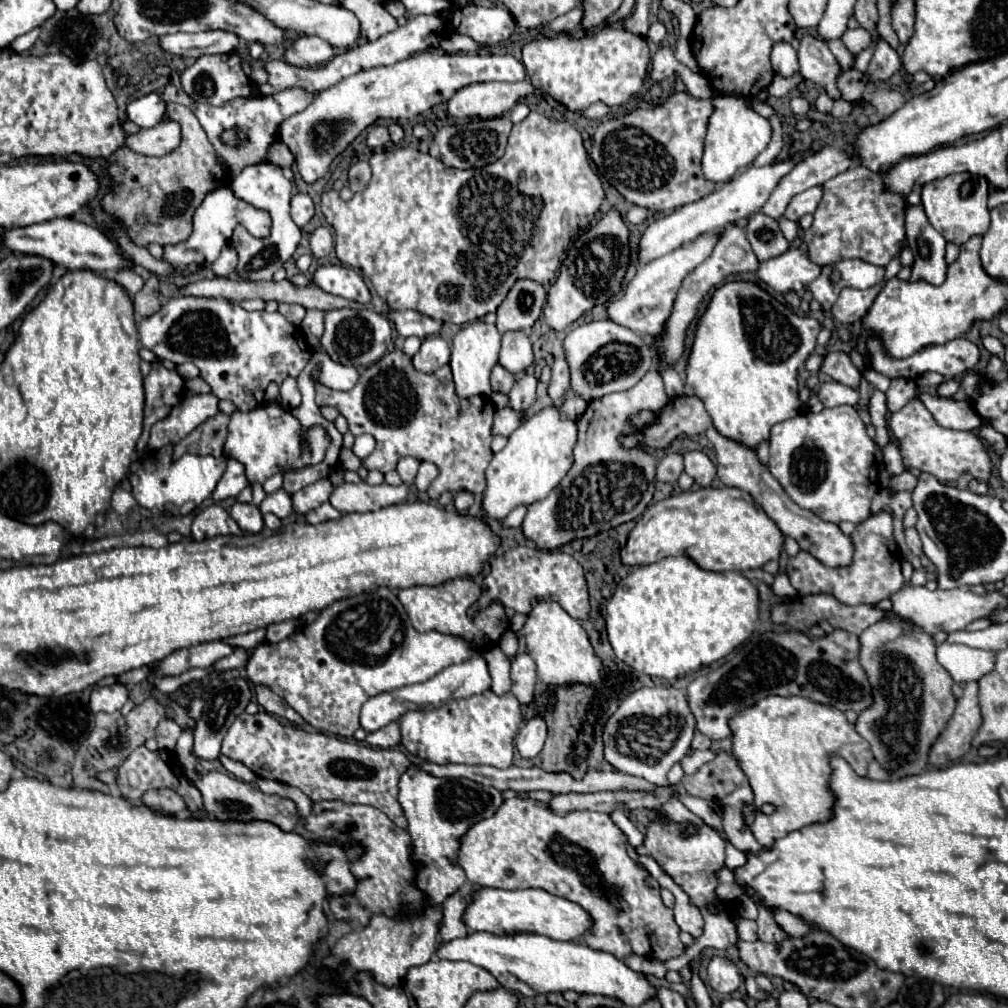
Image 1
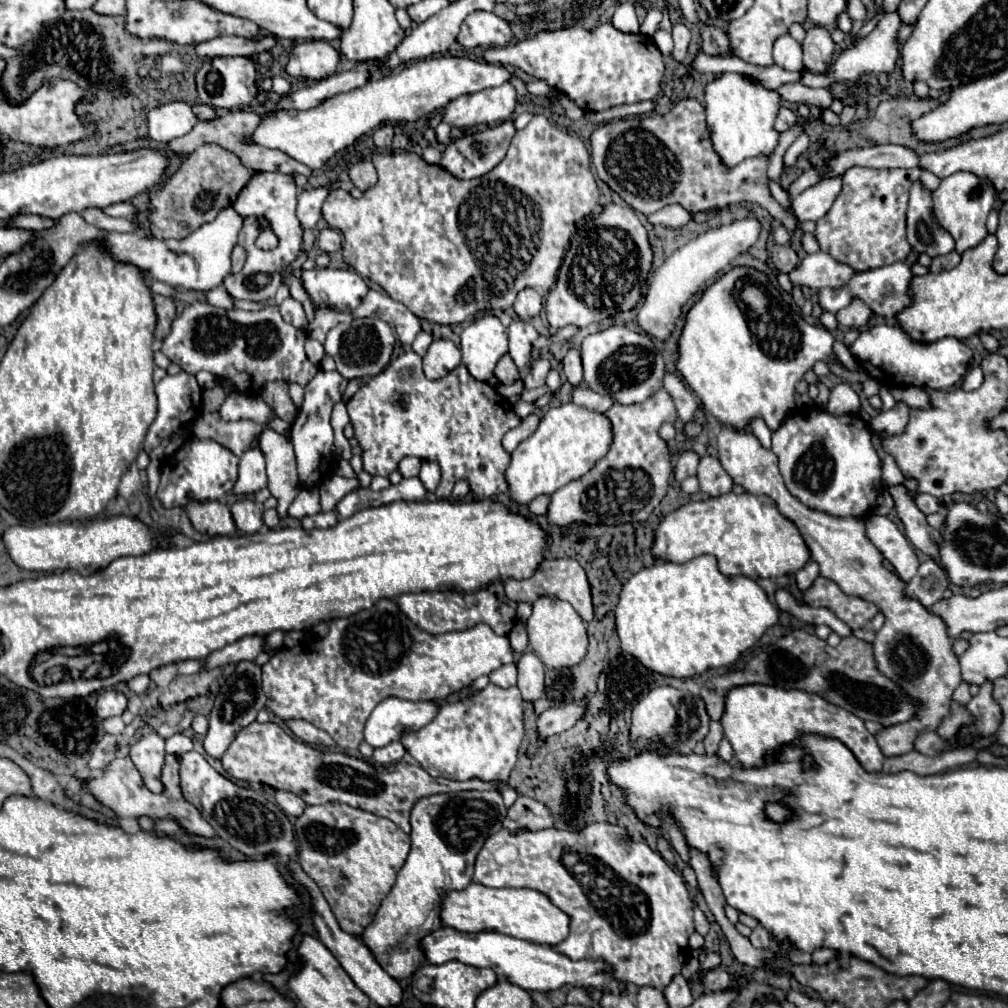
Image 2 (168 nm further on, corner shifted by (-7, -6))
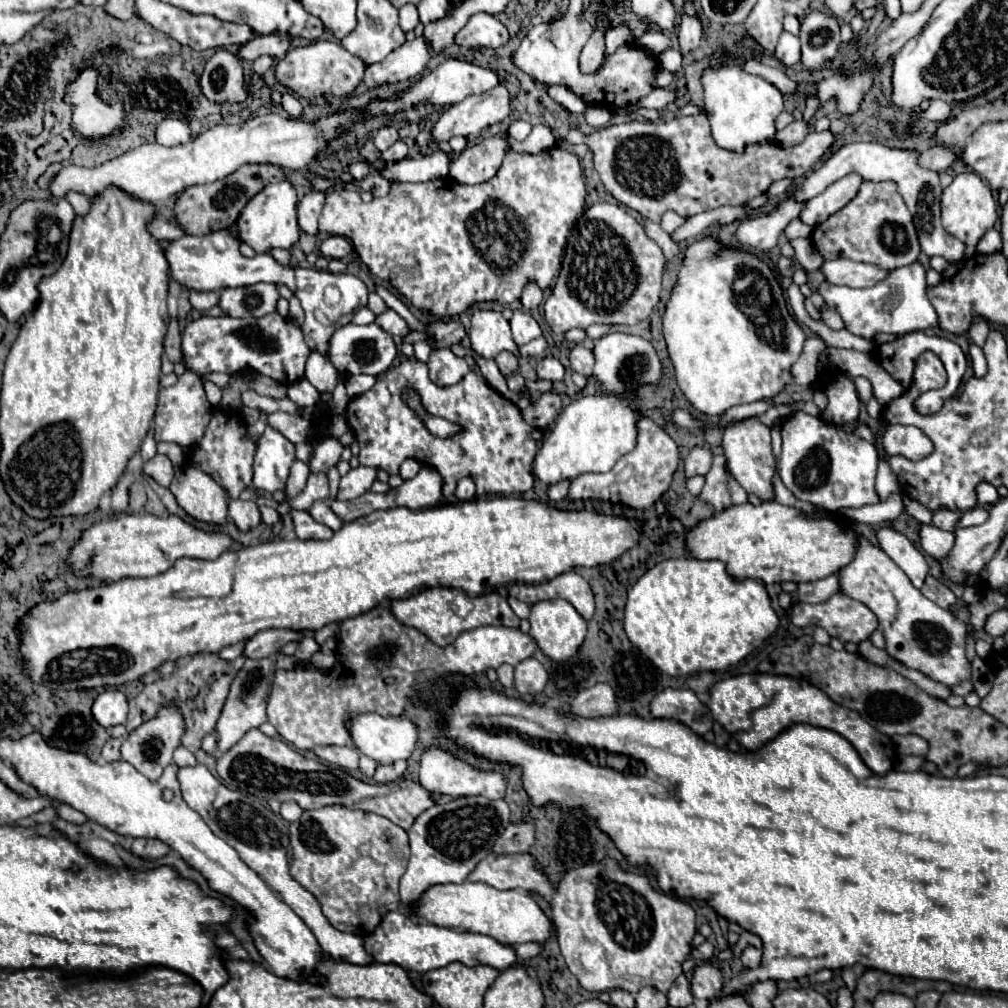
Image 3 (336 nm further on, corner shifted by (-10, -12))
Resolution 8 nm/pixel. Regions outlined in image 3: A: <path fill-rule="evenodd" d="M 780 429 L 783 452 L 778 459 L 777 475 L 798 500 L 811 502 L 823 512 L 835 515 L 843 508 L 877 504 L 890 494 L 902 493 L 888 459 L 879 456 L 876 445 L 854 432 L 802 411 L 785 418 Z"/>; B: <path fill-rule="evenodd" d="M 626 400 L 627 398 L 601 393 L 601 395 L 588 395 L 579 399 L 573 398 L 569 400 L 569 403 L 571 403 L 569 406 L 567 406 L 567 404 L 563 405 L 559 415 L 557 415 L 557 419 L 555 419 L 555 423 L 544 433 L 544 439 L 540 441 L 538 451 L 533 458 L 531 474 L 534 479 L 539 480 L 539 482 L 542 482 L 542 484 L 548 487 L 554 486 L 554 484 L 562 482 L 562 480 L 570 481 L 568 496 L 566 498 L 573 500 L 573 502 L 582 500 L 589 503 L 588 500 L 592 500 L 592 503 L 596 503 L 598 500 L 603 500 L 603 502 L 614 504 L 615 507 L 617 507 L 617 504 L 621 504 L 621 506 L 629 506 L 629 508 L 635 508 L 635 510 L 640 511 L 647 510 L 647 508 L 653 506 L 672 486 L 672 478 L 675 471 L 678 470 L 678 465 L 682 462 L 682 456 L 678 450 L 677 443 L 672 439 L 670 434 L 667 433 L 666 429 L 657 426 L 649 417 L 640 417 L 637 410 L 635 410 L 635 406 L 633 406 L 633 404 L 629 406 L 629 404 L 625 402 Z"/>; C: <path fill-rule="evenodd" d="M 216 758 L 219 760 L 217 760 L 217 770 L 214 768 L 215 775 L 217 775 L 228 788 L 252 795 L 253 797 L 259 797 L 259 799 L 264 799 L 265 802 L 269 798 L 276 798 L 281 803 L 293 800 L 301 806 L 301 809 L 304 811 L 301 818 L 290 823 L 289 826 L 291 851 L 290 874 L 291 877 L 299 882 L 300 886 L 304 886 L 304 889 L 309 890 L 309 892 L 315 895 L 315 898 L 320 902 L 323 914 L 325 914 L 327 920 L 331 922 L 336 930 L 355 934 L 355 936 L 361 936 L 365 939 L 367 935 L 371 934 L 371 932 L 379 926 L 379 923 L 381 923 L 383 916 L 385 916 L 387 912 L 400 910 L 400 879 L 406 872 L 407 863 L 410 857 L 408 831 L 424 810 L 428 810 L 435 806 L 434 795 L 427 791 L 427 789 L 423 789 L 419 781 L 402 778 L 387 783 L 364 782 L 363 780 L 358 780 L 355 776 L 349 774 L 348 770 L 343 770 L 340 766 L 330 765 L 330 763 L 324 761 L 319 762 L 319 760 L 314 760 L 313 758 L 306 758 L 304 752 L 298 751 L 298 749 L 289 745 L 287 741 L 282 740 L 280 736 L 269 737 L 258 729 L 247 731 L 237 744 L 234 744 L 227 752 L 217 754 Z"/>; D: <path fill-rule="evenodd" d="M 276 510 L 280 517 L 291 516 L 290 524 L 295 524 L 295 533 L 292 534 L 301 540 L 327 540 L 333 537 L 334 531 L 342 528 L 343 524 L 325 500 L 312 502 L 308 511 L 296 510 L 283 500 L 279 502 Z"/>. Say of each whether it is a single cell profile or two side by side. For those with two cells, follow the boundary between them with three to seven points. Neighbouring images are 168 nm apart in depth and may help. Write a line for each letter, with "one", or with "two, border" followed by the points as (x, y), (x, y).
A: two, border (880, 457), (877, 461), (874, 482), (876, 494), (880, 499)
B: two, border (639, 416), (635, 422), (637, 437), (632, 449), (608, 470), (581, 473), (570, 481)
C: two, border (303, 810), (330, 804), (344, 805), (351, 809), (362, 809), (383, 815), (407, 831)
D: two, border (308, 510), (312, 517), (327, 525), (333, 531)

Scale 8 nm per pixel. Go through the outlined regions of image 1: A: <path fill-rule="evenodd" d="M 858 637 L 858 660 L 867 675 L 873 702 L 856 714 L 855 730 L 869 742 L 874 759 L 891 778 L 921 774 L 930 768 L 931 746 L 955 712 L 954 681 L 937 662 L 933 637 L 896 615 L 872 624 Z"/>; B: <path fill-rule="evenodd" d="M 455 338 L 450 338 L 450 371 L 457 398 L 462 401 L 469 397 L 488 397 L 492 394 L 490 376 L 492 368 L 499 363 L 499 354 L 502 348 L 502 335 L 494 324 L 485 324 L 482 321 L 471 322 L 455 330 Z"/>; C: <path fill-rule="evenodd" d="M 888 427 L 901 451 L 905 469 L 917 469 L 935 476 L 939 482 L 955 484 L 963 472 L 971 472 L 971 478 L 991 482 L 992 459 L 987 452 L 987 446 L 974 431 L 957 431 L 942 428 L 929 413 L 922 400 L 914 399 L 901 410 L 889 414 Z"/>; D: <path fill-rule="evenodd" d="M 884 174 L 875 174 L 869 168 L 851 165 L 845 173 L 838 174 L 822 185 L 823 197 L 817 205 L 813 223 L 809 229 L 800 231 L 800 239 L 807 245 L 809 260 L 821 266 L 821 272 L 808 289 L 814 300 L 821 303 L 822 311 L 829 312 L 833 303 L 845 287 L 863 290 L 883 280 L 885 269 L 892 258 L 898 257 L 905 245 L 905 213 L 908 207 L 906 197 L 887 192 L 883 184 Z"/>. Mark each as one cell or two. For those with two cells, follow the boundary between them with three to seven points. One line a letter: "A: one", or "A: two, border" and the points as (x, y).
A: one
B: one
C: one
D: two, border (821, 266), (842, 258), (859, 257), (874, 265), (883, 267)

